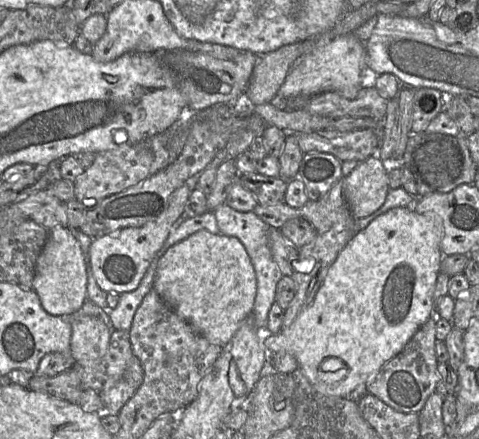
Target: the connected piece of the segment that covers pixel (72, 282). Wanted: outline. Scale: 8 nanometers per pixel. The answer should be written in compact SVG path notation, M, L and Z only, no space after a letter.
M55 226L49 231L36 260L32 289L48 314L69 318L82 308L87 299L87 273L81 246L69 228Z

